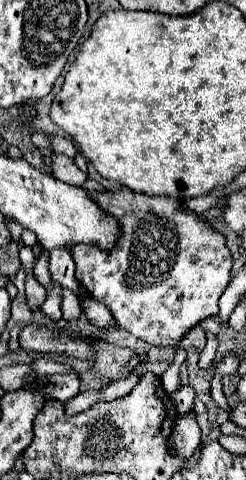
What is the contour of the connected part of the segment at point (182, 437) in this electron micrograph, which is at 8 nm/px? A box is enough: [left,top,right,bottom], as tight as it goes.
[171,415,201,459]

